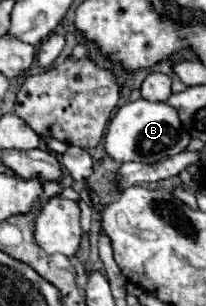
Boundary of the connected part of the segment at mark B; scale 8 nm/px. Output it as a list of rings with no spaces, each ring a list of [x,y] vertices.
[[[136,100],[118,108],[106,134],[106,152],[120,162],[158,162],[168,156],[176,156],[184,152],[190,144],[190,134],[182,128],[178,118],[178,110],[168,102],[150,102]]]

